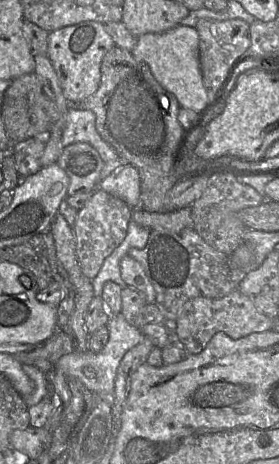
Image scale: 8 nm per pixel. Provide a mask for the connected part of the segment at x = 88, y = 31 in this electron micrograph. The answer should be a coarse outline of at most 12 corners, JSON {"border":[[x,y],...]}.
{"border":[[104,24],[49,32],[47,56],[65,98],[81,102],[101,82],[115,46]]}

